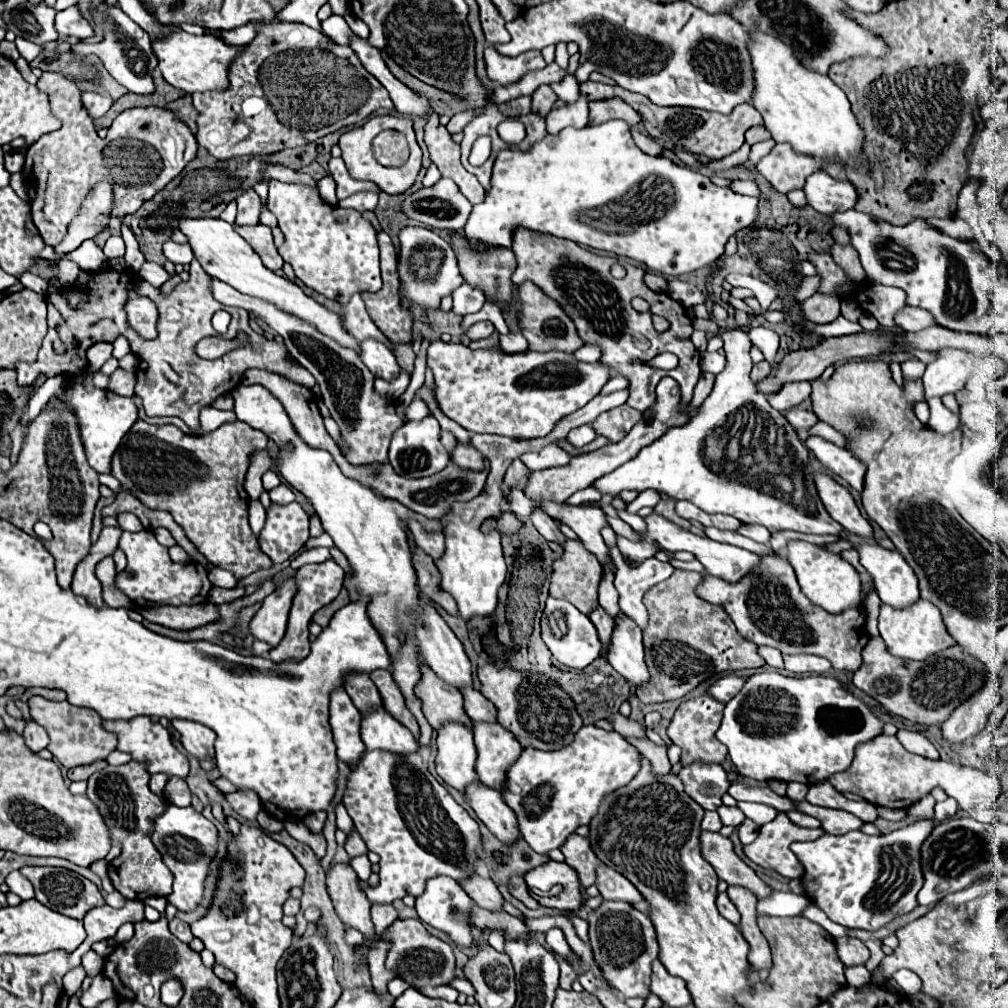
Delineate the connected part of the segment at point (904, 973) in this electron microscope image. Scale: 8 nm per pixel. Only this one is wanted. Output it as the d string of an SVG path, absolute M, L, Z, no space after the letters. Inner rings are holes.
M897 970L897 972L893 974L893 980L895 980L897 984L901 984L901 988L903 988L905 994L917 994L917 992L921 990L921 980L919 980L919 976L913 974L911 970Z

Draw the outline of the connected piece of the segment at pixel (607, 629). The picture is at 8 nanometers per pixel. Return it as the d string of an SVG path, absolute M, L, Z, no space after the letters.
M597 606L597 610L593 610L593 614L589 614L589 620L595 624L595 628L599 632L599 638L601 638L601 644L603 644L603 656L605 656L615 622L613 622L613 618L609 614L605 614L605 610L601 610L601 606Z

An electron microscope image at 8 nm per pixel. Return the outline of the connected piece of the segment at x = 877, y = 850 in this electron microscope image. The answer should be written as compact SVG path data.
M953 798L935 804L933 820L917 820L911 826L891 834L867 836L861 830L843 836L823 834L813 842L795 842L791 850L805 866L803 886L811 902L815 902L833 922L845 928L879 930L897 916L909 914L917 906L917 892L923 886L919 864L919 848L937 822L953 818L959 806Z

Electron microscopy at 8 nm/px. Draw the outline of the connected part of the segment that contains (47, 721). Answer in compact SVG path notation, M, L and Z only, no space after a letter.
M33 696L29 700L31 718L41 724L49 734L49 752L59 760L65 768L85 766L95 760L105 760L117 746L117 736L101 728L101 718L91 708L77 708L69 702L49 702L41 696Z

